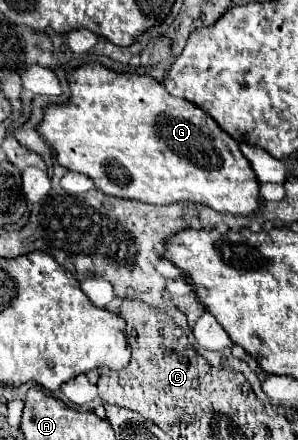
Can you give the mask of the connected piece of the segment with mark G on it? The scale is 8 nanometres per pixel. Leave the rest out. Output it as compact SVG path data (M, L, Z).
M99 62L67 72L67 80L71 98L65 104L45 106L43 120L37 126L37 132L53 148L61 166L89 176L95 188L109 196L123 196L147 204L195 202L227 214L251 214L259 208L259 184L249 160L241 154L237 142L201 108L171 96L161 82L147 74L119 74Z

